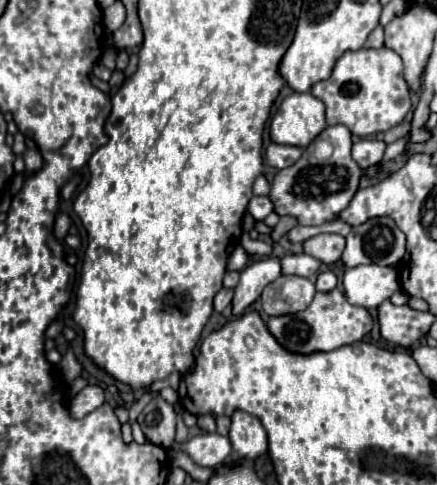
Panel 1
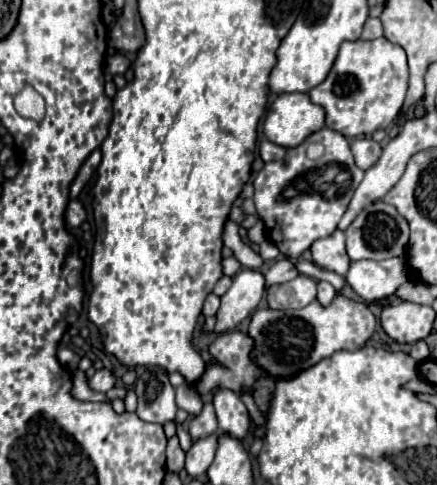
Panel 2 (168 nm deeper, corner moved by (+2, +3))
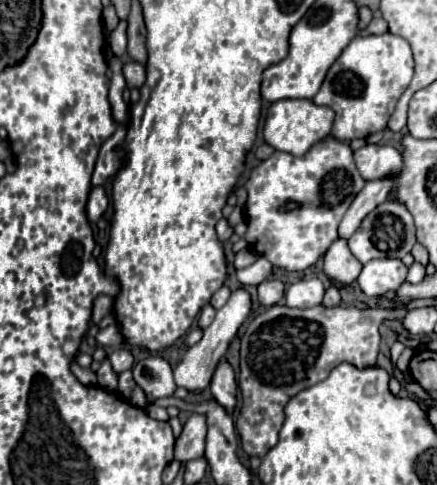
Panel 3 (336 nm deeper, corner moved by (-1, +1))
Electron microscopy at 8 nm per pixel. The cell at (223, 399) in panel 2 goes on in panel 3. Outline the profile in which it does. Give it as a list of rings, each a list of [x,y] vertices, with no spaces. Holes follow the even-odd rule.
[[[222,358],[214,370],[214,376],[212,376],[212,384],[210,384],[210,392],[214,396],[214,400],[224,406],[228,412],[234,410],[236,406],[236,395],[238,390],[238,384],[235,378],[235,372],[228,364],[226,358]]]

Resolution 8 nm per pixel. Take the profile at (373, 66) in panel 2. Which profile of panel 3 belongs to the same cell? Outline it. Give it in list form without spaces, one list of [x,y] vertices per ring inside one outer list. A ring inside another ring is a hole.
[[[384,32],[380,36],[356,36],[338,60],[330,66],[322,88],[312,98],[316,104],[328,106],[336,112],[332,136],[338,140],[368,138],[386,128],[400,94],[408,88],[414,72],[410,44],[396,34]]]

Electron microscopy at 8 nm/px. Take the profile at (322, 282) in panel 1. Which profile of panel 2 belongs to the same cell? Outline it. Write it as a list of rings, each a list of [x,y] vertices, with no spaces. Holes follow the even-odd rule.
[[[317,282],[317,300],[321,304],[329,304],[335,294],[337,294],[337,290],[329,282]]]

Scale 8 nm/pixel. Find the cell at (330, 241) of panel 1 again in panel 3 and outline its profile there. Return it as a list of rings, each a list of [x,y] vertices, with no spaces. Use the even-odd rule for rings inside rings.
[[[338,238],[324,254],[324,274],[328,278],[340,280],[344,284],[352,284],[356,282],[360,270],[362,270],[362,264],[352,256],[346,240],[342,238]]]

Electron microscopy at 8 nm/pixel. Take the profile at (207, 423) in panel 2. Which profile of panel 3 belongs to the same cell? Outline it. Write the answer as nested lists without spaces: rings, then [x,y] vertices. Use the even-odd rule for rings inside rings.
[[[192,414],[182,428],[182,434],[176,438],[174,460],[188,462],[194,458],[202,458],[204,456],[206,430],[208,430],[206,418],[200,414]]]

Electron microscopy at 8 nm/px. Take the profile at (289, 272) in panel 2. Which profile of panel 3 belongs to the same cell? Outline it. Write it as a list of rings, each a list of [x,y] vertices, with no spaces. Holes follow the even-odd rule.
[[[266,280],[258,286],[258,302],[262,306],[274,306],[284,298],[284,284],[280,280]]]

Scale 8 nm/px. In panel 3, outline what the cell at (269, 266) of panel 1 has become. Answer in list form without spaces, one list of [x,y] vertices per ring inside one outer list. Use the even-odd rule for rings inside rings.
[[[238,288],[236,292],[232,292],[230,300],[216,312],[216,318],[204,330],[202,340],[196,342],[194,346],[190,346],[186,350],[186,354],[182,356],[180,364],[174,370],[174,382],[176,382],[176,386],[184,386],[188,392],[194,392],[194,394],[200,394],[200,392],[208,390],[210,378],[212,378],[212,372],[214,372],[216,364],[226,354],[230,340],[236,336],[238,328],[244,324],[244,320],[248,318],[248,314],[250,314],[250,294],[244,288]]]

